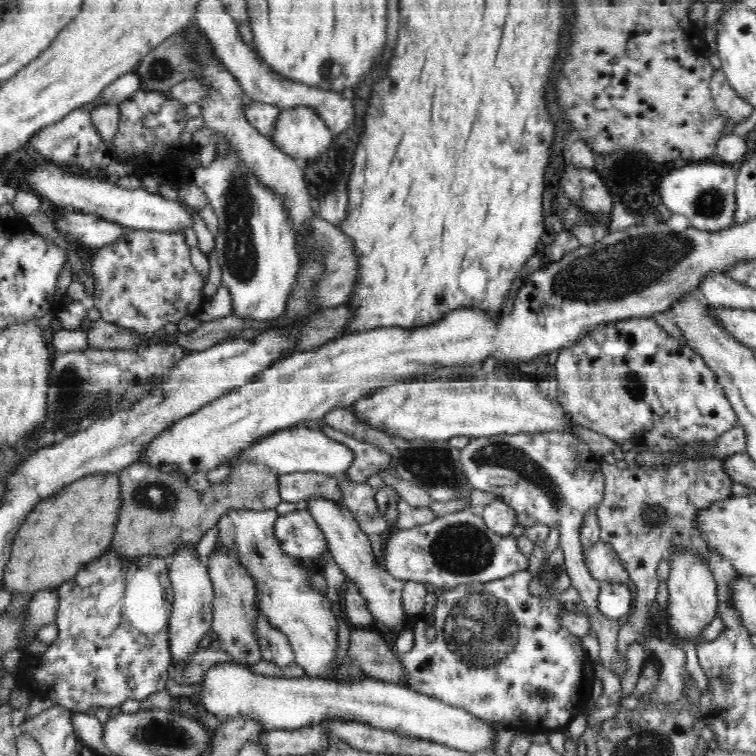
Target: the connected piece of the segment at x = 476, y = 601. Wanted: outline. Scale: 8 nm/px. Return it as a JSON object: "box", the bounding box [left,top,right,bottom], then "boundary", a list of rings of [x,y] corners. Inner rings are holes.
{"box":[397,571,597,735],"boundary":[[[525,571],[492,582],[458,585],[444,591],[437,599],[438,602],[432,613],[421,613],[412,622],[411,629],[415,636],[412,648],[406,653],[397,654],[403,664],[404,684],[420,694],[436,698],[444,704],[454,706],[456,709],[462,708],[468,714],[471,714],[475,720],[482,721],[483,724],[490,726],[492,729],[496,729],[498,724],[502,724],[502,726],[510,726],[516,733],[529,733],[530,735],[552,733],[554,728],[568,724],[566,720],[572,720],[579,714],[586,714],[592,706],[592,686],[594,686],[597,678],[594,673],[594,662],[590,659],[586,650],[582,648],[581,638],[570,634],[570,631],[561,625],[563,606],[558,605],[558,601],[552,597],[538,597],[532,594],[531,579],[532,574]]]}

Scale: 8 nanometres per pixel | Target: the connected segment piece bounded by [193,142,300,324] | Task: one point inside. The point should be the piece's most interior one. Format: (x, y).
(257, 252)

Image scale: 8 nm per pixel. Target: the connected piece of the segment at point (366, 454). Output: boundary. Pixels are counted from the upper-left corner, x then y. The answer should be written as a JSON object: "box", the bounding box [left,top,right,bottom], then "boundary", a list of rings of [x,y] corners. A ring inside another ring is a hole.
{"box":[319,426,392,483],"boundary":[[[324,426],[319,429],[324,435],[352,449],[356,455],[353,464],[347,472],[351,482],[366,483],[370,476],[378,474],[380,470],[384,472],[384,470],[390,470],[392,468],[392,455],[383,451],[380,447],[359,441],[339,430],[334,430],[330,426]]]}

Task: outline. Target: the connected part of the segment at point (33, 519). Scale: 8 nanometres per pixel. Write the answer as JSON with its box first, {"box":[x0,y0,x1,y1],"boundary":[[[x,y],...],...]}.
{"box":[2,473,120,602],"boundary":[[[118,473],[90,474],[68,486],[50,498],[42,499],[28,514],[12,539],[12,554],[7,559],[2,586],[14,596],[23,594],[28,602],[40,592],[52,592],[66,581],[74,579],[89,562],[100,558],[111,545],[111,539],[117,522],[120,496]]]}

